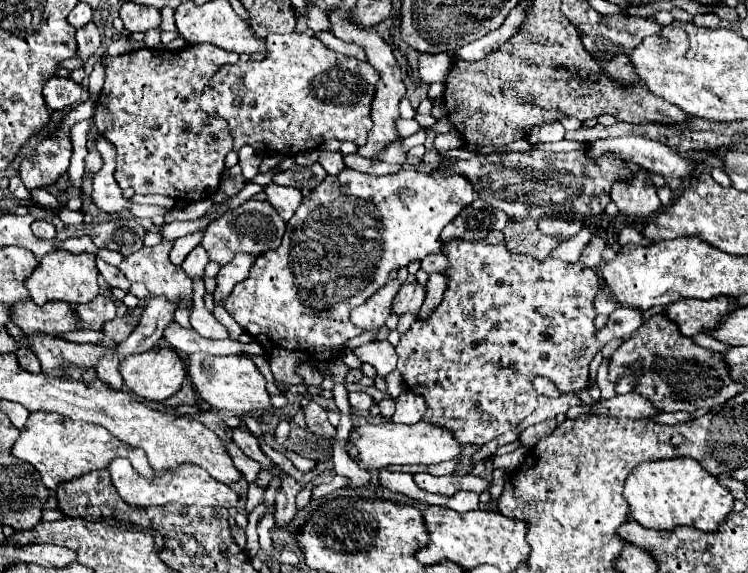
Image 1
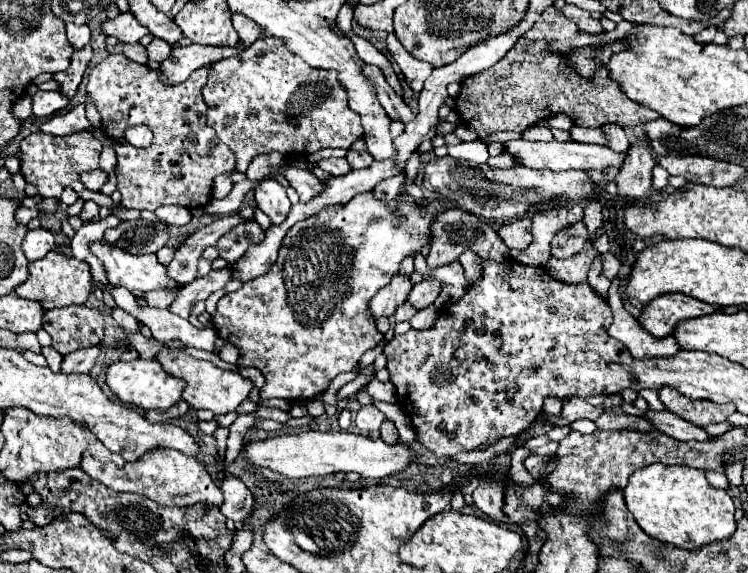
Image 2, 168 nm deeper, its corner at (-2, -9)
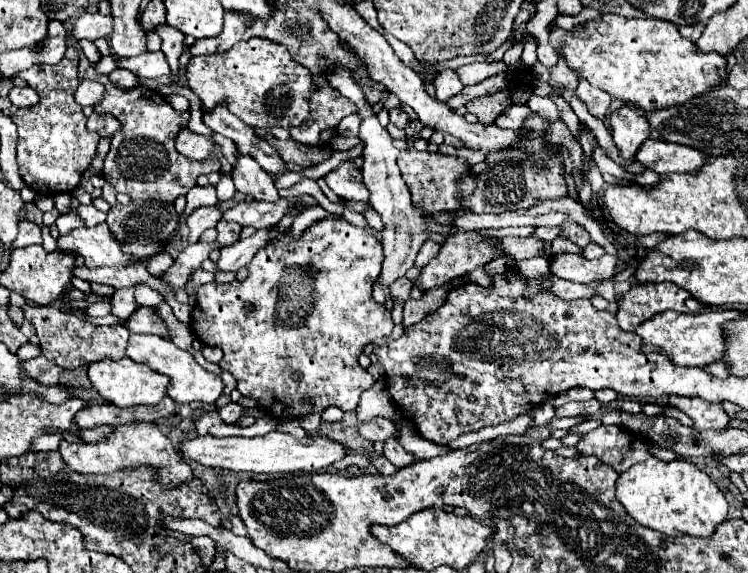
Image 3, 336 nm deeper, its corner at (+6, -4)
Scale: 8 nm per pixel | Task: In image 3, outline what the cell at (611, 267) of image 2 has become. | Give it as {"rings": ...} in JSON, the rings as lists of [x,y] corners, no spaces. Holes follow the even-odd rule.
{"rings":[[[560,253],[550,265],[550,273],[576,283],[592,283],[598,279],[610,279],[614,275],[614,267],[616,259],[612,255],[588,261],[577,254]]]}

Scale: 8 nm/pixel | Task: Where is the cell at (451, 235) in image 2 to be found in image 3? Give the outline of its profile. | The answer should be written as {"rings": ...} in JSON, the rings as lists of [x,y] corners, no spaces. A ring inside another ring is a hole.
{"rings":[[[426,241],[426,243],[420,247],[420,251],[418,251],[416,267],[422,269],[428,261],[432,261],[432,259],[436,257],[436,251],[438,251],[438,243],[434,243],[434,241]]]}

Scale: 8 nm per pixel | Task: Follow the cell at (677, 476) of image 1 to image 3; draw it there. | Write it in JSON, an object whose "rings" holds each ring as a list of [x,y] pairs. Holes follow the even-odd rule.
{"rings":[[[650,457],[640,465],[632,465],[628,471],[620,473],[616,497],[636,523],[660,531],[666,537],[712,537],[728,513],[728,501],[718,485],[714,485],[704,471],[696,469],[694,463],[682,459],[666,463]]]}

